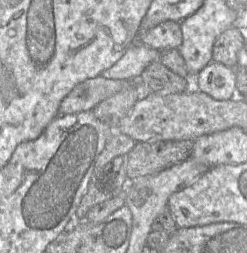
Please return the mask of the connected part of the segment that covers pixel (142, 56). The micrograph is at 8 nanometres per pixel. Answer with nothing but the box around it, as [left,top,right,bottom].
[100,42,160,80]

